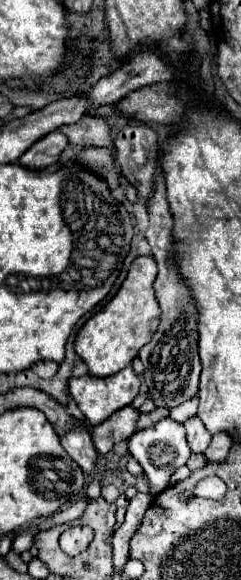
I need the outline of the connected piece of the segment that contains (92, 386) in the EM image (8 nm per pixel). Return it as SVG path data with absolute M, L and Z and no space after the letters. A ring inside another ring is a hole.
M132 365L110 377L72 377L68 381L68 391L90 425L106 421L118 409L130 405L138 395L140 379Z

